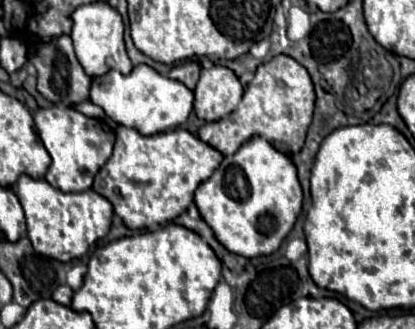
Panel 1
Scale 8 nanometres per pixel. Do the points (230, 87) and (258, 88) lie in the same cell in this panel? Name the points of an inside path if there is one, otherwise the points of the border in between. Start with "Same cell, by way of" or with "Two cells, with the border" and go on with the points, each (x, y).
Two cells, with the border (205, 123), (217, 122), (234, 112), (242, 101), (245, 87)

